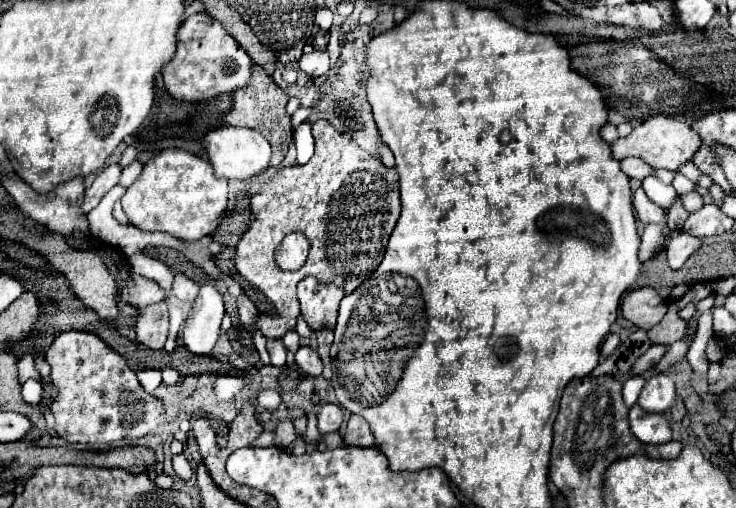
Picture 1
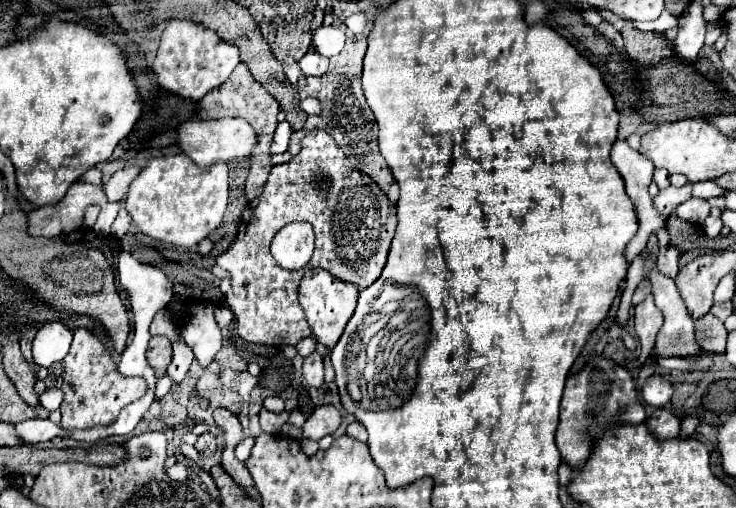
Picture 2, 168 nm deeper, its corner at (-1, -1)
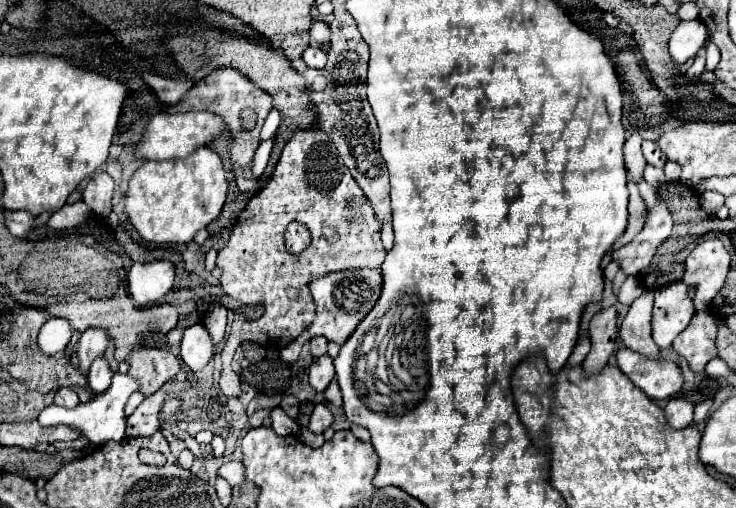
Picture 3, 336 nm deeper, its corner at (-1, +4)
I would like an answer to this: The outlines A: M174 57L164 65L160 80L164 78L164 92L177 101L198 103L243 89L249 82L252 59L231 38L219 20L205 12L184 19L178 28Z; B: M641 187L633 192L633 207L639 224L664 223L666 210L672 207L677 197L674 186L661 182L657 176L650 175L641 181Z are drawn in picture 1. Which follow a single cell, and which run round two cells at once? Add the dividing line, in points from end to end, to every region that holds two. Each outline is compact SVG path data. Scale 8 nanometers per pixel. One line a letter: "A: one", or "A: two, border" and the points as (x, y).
A: one
B: two, border (641, 187), (652, 201), (665, 210)

